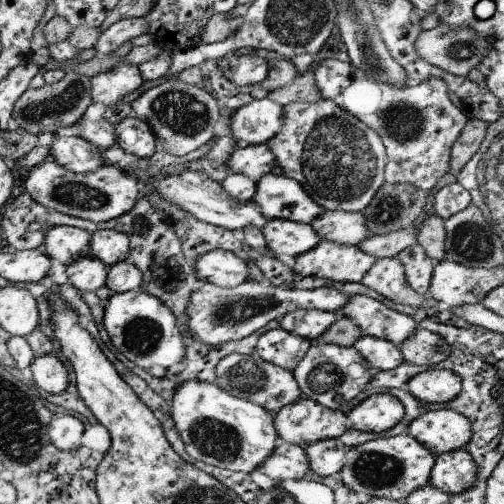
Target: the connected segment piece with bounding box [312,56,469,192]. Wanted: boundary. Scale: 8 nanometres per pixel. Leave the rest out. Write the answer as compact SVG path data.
M320 57L312 70L322 98L332 99L379 134L387 152L386 183L402 183L430 192L449 172L451 148L469 119L448 96L445 81L429 78L400 89L370 79L349 62Z

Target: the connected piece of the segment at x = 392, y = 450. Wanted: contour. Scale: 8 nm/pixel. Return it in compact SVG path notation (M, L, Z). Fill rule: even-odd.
M382 436L347 449L340 476L341 481L354 492L404 502L413 490L429 484L434 463L435 456L412 436Z

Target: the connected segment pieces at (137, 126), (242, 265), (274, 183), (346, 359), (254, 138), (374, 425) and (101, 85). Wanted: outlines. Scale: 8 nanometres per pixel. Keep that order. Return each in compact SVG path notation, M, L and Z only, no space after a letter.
M127 116L115 125L115 139L118 147L140 158L149 159L159 150L150 125L136 116Z
M222 249L200 255L193 266L198 279L224 288L232 288L248 280L249 276L246 262L232 251Z
M270 171L257 180L253 201L267 220L288 219L310 225L326 211L306 194L299 182L279 171Z
M312 344L292 371L302 397L315 400L329 409L338 410L344 402L354 400L373 376L369 362L353 346L341 347L333 344Z
M266 96L231 114L230 135L242 144L266 143L281 130L284 118L283 106Z
M386 392L373 394L347 412L347 426L364 432L386 432L405 417L402 401Z
M124 59L91 78L91 98L94 103L111 107L127 94L138 90L143 82L139 66Z

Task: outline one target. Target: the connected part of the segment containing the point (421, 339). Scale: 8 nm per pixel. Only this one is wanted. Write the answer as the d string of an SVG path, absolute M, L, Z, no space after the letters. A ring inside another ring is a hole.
M418 329L398 345L403 360L415 365L434 368L450 356L450 345L429 329Z

